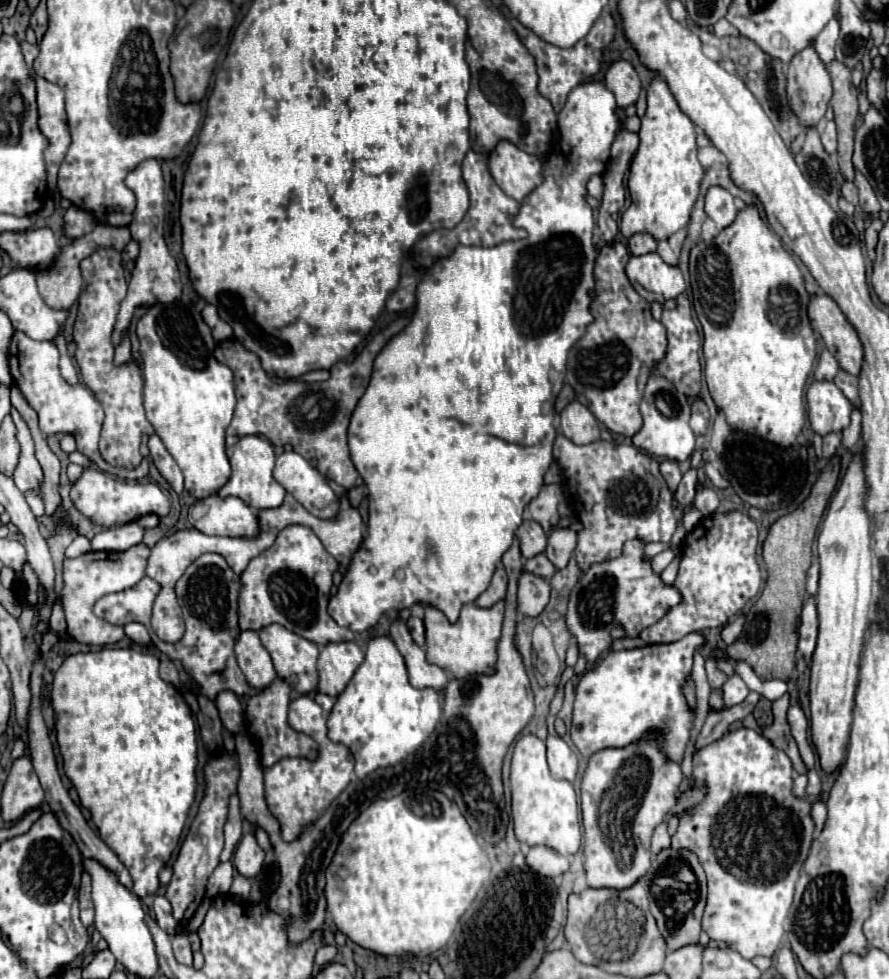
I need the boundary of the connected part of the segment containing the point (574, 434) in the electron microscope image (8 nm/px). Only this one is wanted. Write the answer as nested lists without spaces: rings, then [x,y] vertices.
[[[572,401],[562,413],[560,413],[560,427],[562,435],[574,441],[576,445],[588,445],[600,439],[600,429],[596,423],[596,417],[578,401]]]

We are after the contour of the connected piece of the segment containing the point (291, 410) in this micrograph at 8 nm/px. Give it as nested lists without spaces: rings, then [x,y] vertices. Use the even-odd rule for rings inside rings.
[[[392,327],[374,335],[360,357],[352,363],[336,363],[330,369],[330,379],[322,383],[304,383],[304,381],[286,381],[284,385],[272,383],[270,377],[264,373],[262,363],[256,353],[242,347],[238,339],[226,339],[216,345],[214,357],[228,365],[234,371],[234,387],[236,387],[236,411],[234,419],[228,427],[228,435],[244,437],[244,435],[264,435],[272,445],[282,447],[290,443],[296,453],[304,455],[306,459],[318,459],[318,470],[328,479],[338,485],[351,489],[363,483],[358,475],[354,463],[350,461],[346,431],[350,423],[350,415],[366,389],[366,381],[372,373],[372,363],[382,345],[392,337]],[[354,377],[362,377],[360,385],[354,385]]]

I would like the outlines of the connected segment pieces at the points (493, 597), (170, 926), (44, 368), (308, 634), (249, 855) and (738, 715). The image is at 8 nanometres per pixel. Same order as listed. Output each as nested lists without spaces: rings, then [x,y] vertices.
[[[498,563],[496,571],[494,571],[494,577],[492,577],[492,581],[488,585],[488,589],[476,599],[476,605],[478,607],[492,607],[496,601],[504,599],[504,595],[506,595],[506,571]]]
[[[156,895],[156,897],[154,897],[152,911],[154,911],[156,923],[160,925],[160,929],[162,929],[162,931],[166,931],[168,935],[176,935],[176,931],[178,931],[178,923],[174,921],[170,901],[168,901],[164,895]]]
[[[20,331],[14,333],[12,343],[10,343],[10,373],[12,373],[12,379],[14,379],[16,387],[26,397],[28,405],[38,413],[40,431],[46,437],[54,435],[54,433],[76,435],[78,451],[84,453],[92,463],[96,463],[106,473],[118,475],[122,479],[140,479],[140,477],[148,475],[148,459],[144,459],[140,467],[130,471],[130,469],[124,469],[124,467],[112,467],[100,457],[98,439],[100,439],[100,429],[102,429],[102,421],[104,421],[102,405],[96,401],[94,393],[88,387],[68,385],[60,375],[58,361],[60,361],[60,351],[58,351],[54,341],[34,341]]]
[[[290,525],[280,531],[276,543],[264,551],[262,555],[254,557],[246,571],[240,575],[242,579],[242,589],[240,589],[240,599],[238,599],[238,615],[240,615],[240,629],[252,629],[258,631],[270,623],[280,623],[292,633],[302,635],[304,639],[316,643],[316,645],[328,645],[334,641],[352,641],[354,633],[350,629],[340,627],[328,613],[326,605],[330,599],[330,589],[332,589],[332,577],[338,571],[338,563],[330,553],[326,553],[324,545],[320,539],[314,535],[310,527],[304,525]]]
[[[244,835],[236,847],[234,853],[234,865],[240,871],[240,875],[244,877],[254,877],[260,873],[262,863],[264,863],[264,849],[258,845],[256,835]]]
[[[750,691],[750,695],[740,705],[728,707],[728,709],[718,711],[718,713],[716,711],[710,713],[706,723],[704,723],[704,727],[702,727],[702,731],[700,731],[700,735],[698,735],[698,739],[696,739],[696,751],[706,747],[706,745],[710,745],[710,743],[714,743],[714,741],[718,741],[728,731],[730,723],[742,721],[748,713],[752,713],[756,703],[758,703],[758,699],[760,699],[760,695]]]

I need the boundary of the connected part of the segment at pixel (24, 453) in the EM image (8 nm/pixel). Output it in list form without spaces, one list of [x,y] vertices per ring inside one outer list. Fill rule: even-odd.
[[[12,409],[12,419],[18,429],[16,437],[18,437],[18,445],[20,445],[20,463],[13,474],[14,483],[22,493],[30,491],[30,489],[40,493],[44,475],[42,475],[42,467],[40,467],[38,459],[34,457],[34,443],[32,443],[28,425],[22,421],[22,417],[16,413],[16,409]]]

